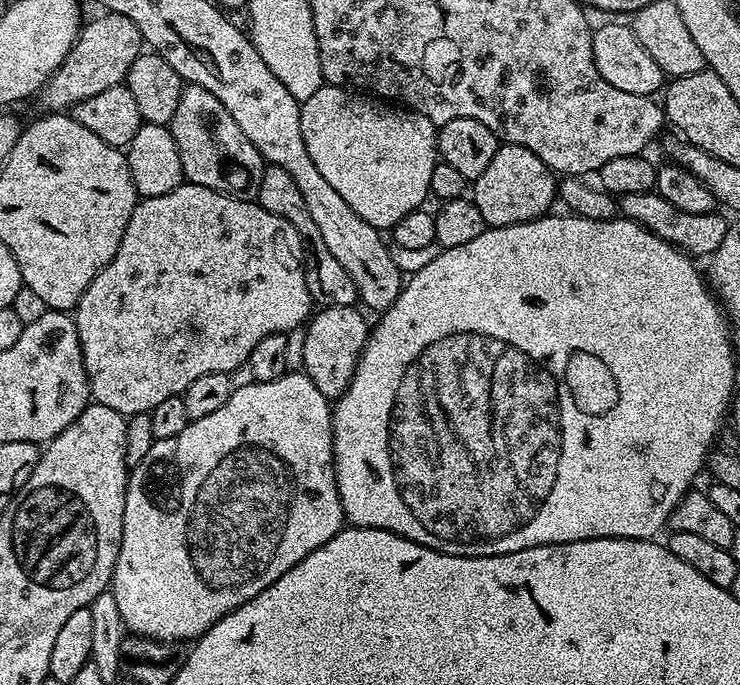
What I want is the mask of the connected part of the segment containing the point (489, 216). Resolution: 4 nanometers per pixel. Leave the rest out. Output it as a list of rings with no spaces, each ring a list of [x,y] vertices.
[[[501,143],[499,150],[494,154],[494,159],[490,161],[490,166],[482,170],[477,180],[471,181],[470,198],[478,206],[487,227],[514,226],[549,215],[551,208],[548,207],[552,203],[555,205],[558,200],[558,176],[546,166],[546,162],[542,162],[542,158],[538,158],[538,154],[526,150],[521,144]]]

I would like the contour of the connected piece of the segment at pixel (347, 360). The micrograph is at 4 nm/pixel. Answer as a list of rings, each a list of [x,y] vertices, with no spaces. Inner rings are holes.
[[[321,307],[307,321],[302,335],[302,362],[304,375],[322,390],[322,394],[330,402],[340,399],[341,394],[350,386],[354,378],[354,370],[360,361],[362,350],[370,335],[370,320],[359,307],[326,308]]]

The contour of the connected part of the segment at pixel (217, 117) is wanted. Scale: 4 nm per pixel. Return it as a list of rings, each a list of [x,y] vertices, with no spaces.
[[[188,84],[178,98],[178,110],[174,110],[171,122],[172,137],[182,158],[182,170],[187,183],[206,186],[215,192],[224,192],[238,200],[256,200],[266,167],[258,150],[238,130],[238,122],[230,118],[226,106],[197,84]]]

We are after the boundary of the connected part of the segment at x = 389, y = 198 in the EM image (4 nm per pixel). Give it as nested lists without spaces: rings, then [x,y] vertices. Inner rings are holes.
[[[325,84],[324,87],[314,90],[314,94],[310,94],[310,98],[302,101],[300,125],[302,126],[302,142],[306,142],[306,150],[314,162],[314,166],[318,166],[318,174],[322,174],[322,178],[326,178],[326,182],[330,182],[330,186],[334,186],[334,190],[338,190],[338,194],[342,194],[342,198],[354,210],[354,214],[358,214],[358,218],[366,218],[366,222],[370,222],[370,226],[390,230],[395,224],[402,222],[402,218],[425,207],[424,199],[429,199],[430,196],[430,174],[434,174],[434,166],[438,162],[436,151],[438,128],[437,125],[430,122],[430,118],[403,106],[393,106],[391,103],[381,102],[379,99],[369,98],[364,94],[357,94],[347,88],[338,88],[335,84]]]

